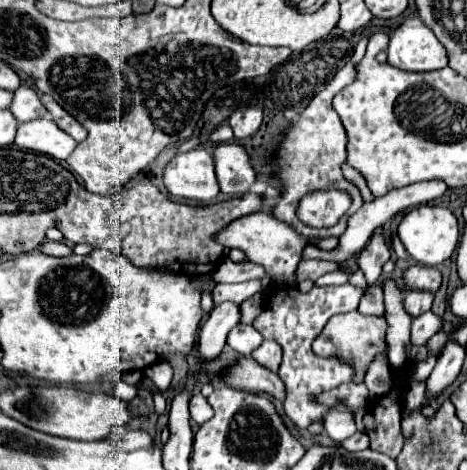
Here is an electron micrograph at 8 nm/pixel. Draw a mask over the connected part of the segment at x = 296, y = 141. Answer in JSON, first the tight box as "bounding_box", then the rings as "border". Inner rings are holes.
{"bounding_box":[271,61,363,239],"border":[[[347,61],[335,75],[333,79],[309,101],[309,105],[299,113],[299,117],[295,121],[291,121],[291,125],[287,127],[281,143],[275,147],[275,153],[271,157],[271,165],[273,169],[273,179],[281,183],[281,197],[277,201],[277,205],[273,207],[271,215],[283,223],[287,223],[289,227],[293,227],[299,235],[303,235],[305,239],[325,239],[325,237],[341,237],[343,231],[347,229],[347,219],[361,209],[363,205],[363,197],[359,193],[359,187],[351,181],[347,181],[343,177],[341,165],[347,163],[347,135],[345,129],[339,121],[339,115],[335,113],[331,99],[335,97],[335,93],[339,93],[345,85],[351,85],[357,79],[357,63]],[[329,187],[337,187],[337,189],[347,189],[347,193],[351,193],[353,203],[347,215],[341,217],[341,221],[333,227],[327,229],[311,229],[307,225],[303,225],[297,217],[295,217],[295,201],[299,201],[299,197],[303,197],[303,193],[307,193],[307,189],[329,189]]]}

